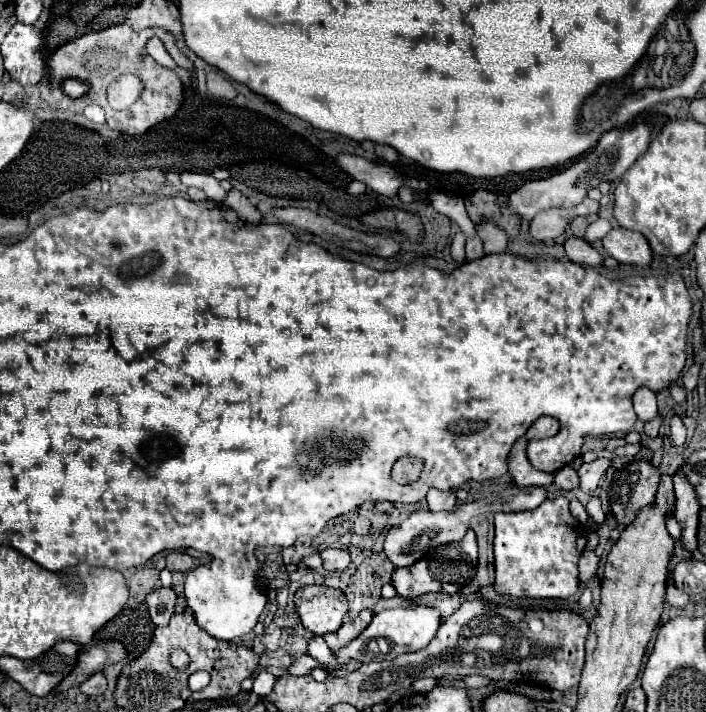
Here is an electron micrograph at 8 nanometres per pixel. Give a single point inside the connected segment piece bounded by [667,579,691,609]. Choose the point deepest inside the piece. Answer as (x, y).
(676, 598)

